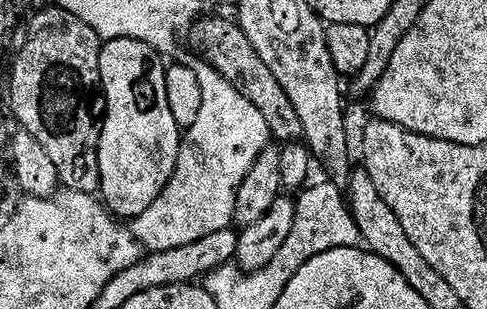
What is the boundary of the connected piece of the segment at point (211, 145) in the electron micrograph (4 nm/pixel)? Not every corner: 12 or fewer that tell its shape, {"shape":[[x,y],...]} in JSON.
{"shape":[[213,66],[162,196],[130,222],[148,252],[231,227],[270,146],[266,116]]}

